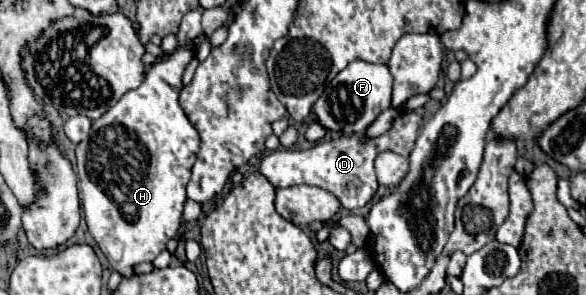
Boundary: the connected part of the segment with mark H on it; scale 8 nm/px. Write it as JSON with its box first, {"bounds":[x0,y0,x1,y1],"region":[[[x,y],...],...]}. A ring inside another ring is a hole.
{"bounds":[76,34,204,276],"region":[[[204,34],[196,36],[192,42],[171,48],[168,58],[158,60],[146,74],[146,80],[140,88],[126,92],[116,106],[112,106],[104,116],[92,122],[90,138],[82,140],[76,146],[76,162],[78,162],[78,178],[80,178],[80,200],[84,206],[84,216],[88,224],[88,232],[106,254],[110,266],[118,270],[122,276],[132,274],[132,266],[140,262],[152,262],[168,244],[172,236],[176,236],[182,224],[182,210],[186,202],[186,184],[190,180],[190,170],[198,152],[198,132],[188,122],[178,96],[182,90],[182,74],[194,52],[204,42]]]}

